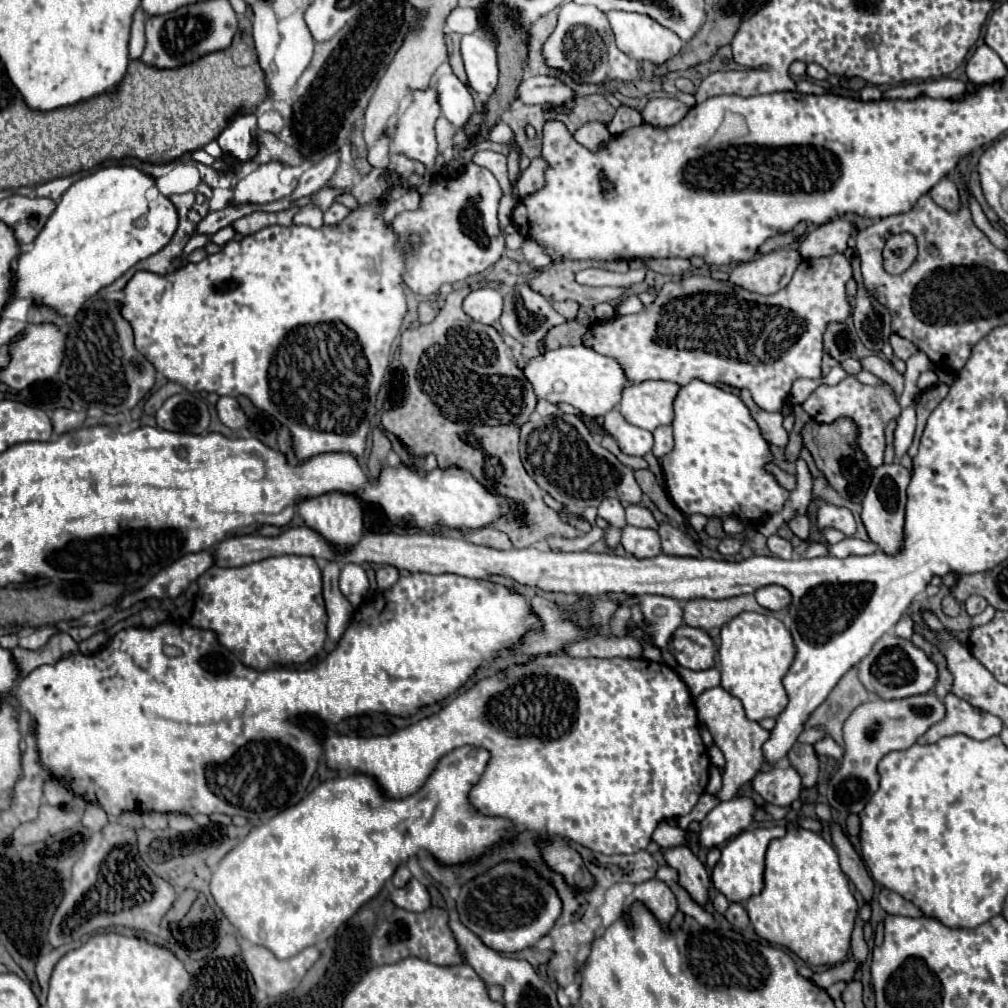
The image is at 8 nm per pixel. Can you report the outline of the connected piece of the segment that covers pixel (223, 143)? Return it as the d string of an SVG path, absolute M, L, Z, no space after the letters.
M253 112L235 114L227 122L217 142L225 154L231 154L239 162L247 162L257 154L255 136L257 136L257 116Z

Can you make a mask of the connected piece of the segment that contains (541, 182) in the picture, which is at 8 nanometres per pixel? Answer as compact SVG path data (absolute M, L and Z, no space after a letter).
M543 158L531 160L531 164L521 172L519 182L515 186L519 198L525 198L527 194L533 194L545 186L545 176L543 176L545 168L547 168L547 162Z

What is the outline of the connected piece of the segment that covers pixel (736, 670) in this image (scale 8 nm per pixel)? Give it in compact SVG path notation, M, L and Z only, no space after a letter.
M743 612L721 628L719 646L719 670L721 686L741 700L745 716L749 720L775 718L787 706L787 694L781 684L795 656L795 646L789 630L771 614Z

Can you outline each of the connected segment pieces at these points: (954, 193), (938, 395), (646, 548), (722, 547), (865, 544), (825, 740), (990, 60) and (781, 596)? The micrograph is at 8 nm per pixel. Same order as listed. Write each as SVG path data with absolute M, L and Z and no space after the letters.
M947 176L941 178L941 182L939 182L937 186L933 186L933 188L929 190L929 194L931 194L931 198L933 198L941 208L945 208L945 210L949 210L949 212L959 210L959 190L957 190L955 182L949 180Z
M943 382L935 384L935 386L927 388L927 390L921 390L921 394L919 394L919 398L917 398L917 430L915 430L915 440L913 440L913 444L911 444L911 448L909 448L909 456L911 456L911 458L917 454L919 438L921 438L921 432L923 432L923 428L925 428L925 422L927 422L929 414L931 414L933 408L947 396L947 392L949 392L949 386L943 384Z
M625 526L621 534L621 544L627 550L627 554L633 554L637 558L649 558L661 554L661 542L659 534L653 528L637 528L637 526Z
M731 536L723 538L723 540L721 540L721 544L719 544L719 552L721 552L723 556L737 554L737 552L739 552L739 548L741 548L741 540L739 540L739 538L731 538Z
M845 538L839 544L829 544L827 548L837 558L847 558L851 554L873 554L873 552L879 550L879 546L875 542L859 540L859 538Z
M823 736L819 742L815 742L815 752L821 756L833 756L833 758L841 758L843 756L843 748L841 746L837 746L835 742L833 742L833 738L831 736Z
M985 44L979 46L967 62L967 78L973 84L993 84L1005 78L1005 74L1007 74L1005 64L997 56L997 52Z
M763 586L755 592L755 598L767 610L783 610L791 602L791 594L783 586Z

